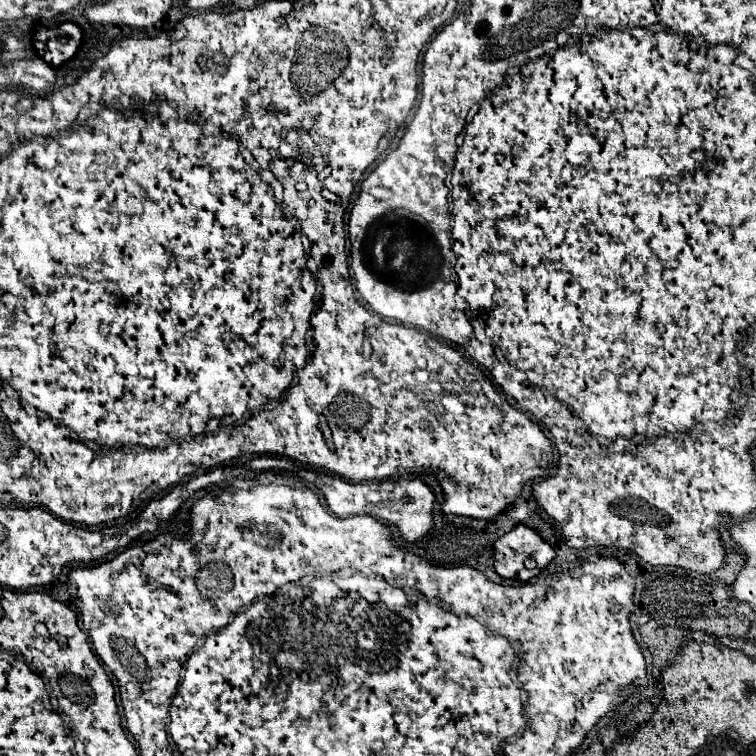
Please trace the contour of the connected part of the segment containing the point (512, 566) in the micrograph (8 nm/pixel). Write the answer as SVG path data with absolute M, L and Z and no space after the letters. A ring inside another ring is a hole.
M525 524L515 526L511 532L495 542L495 572L503 578L531 580L547 564L555 560L555 550L541 538L541 534ZM525 558L535 560L535 568L525 568Z

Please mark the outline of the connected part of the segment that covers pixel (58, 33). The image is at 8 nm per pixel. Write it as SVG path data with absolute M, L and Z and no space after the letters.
M63 22L61 26L55 28L37 26L33 38L37 54L53 68L59 68L61 64L71 60L81 44L83 44L83 30L73 22Z

